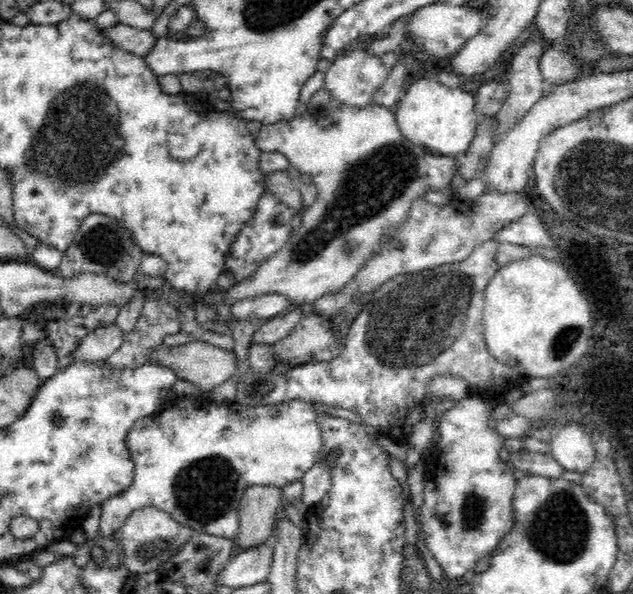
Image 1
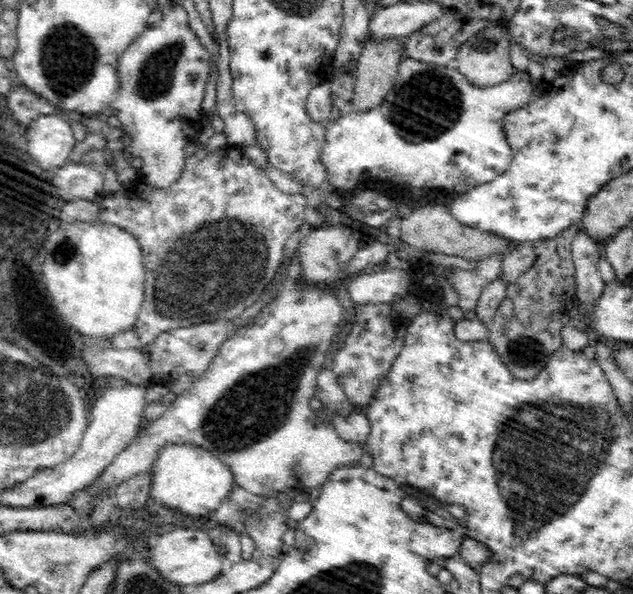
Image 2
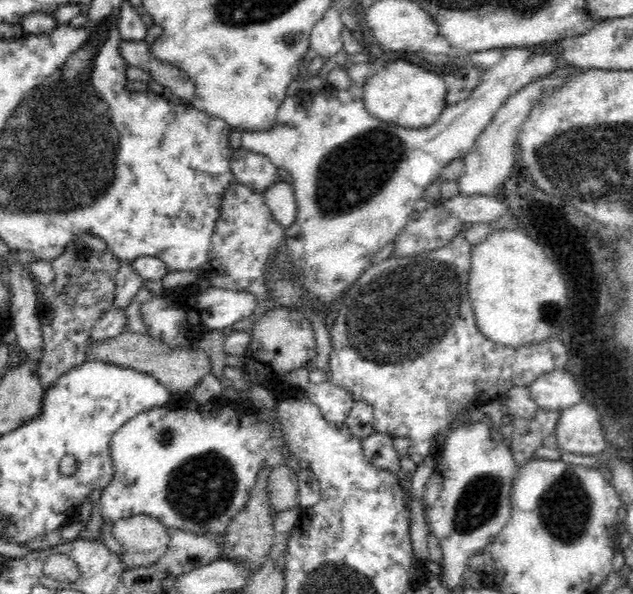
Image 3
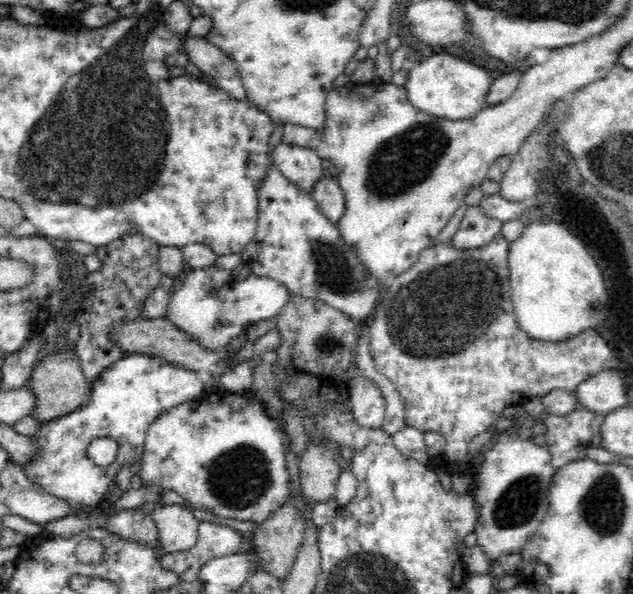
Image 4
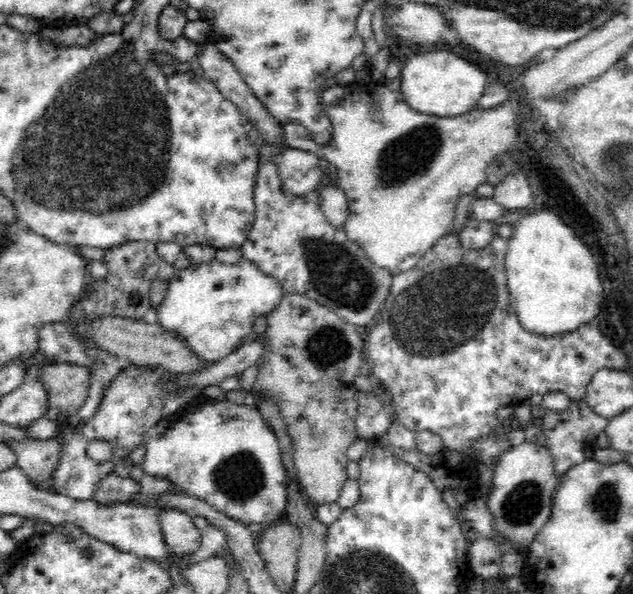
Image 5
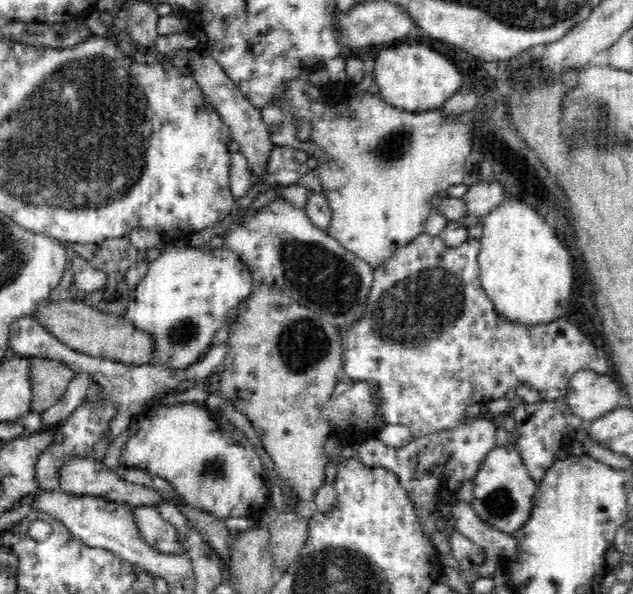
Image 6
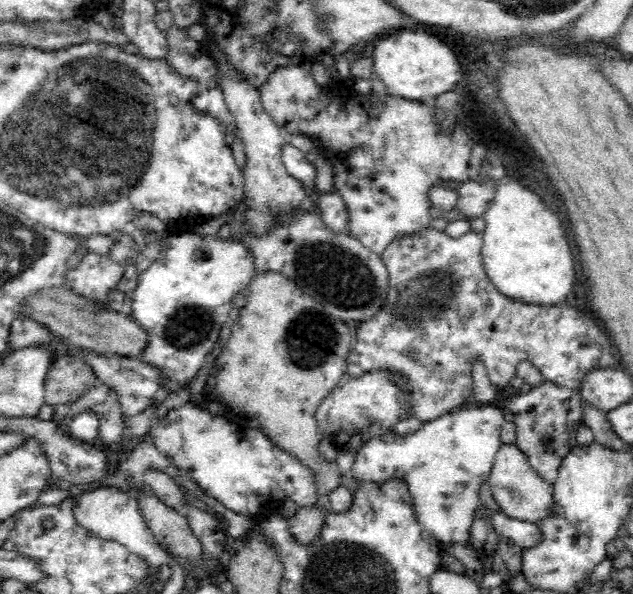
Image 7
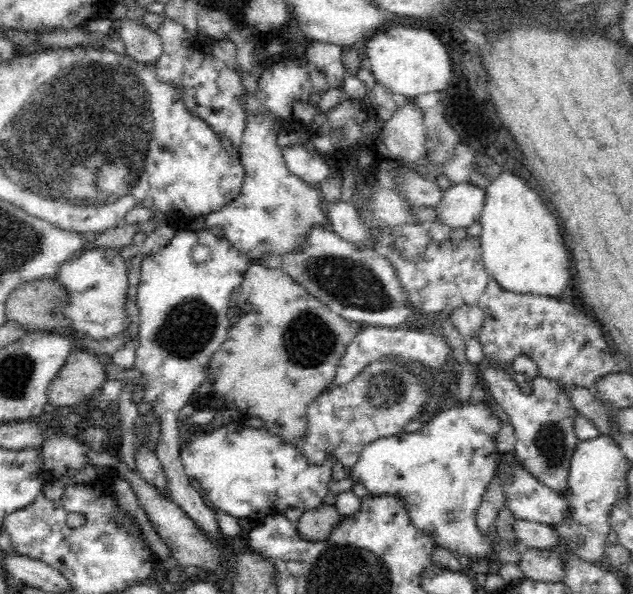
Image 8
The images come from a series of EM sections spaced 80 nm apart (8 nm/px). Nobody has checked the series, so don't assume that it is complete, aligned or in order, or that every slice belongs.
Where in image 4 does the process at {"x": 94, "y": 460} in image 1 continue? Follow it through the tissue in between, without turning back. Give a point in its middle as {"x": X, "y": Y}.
{"x": 123, "y": 401}

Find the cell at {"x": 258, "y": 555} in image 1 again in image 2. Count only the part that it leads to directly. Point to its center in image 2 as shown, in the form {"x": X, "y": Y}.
{"x": 396, "y": 21}

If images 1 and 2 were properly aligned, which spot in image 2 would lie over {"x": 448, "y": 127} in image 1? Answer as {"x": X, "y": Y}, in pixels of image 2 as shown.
{"x": 173, "y": 461}

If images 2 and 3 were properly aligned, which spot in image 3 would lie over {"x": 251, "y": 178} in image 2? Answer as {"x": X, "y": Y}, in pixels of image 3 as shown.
{"x": 371, "y": 406}

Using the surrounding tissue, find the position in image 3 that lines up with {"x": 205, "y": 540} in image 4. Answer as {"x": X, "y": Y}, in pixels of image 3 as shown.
{"x": 171, "y": 550}

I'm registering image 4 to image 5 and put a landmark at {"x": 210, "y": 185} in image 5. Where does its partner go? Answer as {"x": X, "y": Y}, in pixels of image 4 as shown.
{"x": 210, "y": 183}

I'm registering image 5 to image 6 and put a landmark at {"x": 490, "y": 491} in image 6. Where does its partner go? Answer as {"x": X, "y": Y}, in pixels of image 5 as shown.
{"x": 517, "y": 492}

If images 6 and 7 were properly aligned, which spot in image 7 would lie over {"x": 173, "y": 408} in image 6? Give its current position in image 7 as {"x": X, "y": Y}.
{"x": 180, "y": 402}

